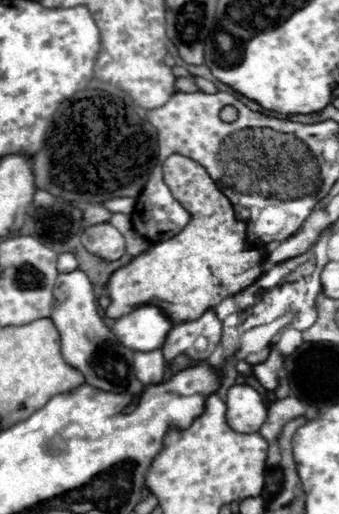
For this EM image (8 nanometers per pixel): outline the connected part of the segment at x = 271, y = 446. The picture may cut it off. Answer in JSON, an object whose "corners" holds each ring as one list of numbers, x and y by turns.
{"corners":[[286,397,280,401,274,401,268,409,268,419,260,427,260,435,268,441,268,467,276,467,280,463,280,447,278,447,278,435,282,433,282,427,304,413,304,403,298,397]]}

